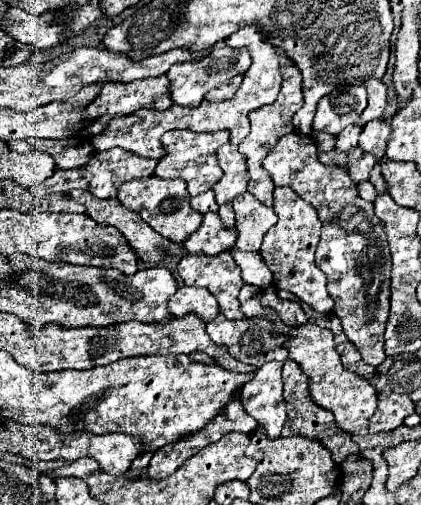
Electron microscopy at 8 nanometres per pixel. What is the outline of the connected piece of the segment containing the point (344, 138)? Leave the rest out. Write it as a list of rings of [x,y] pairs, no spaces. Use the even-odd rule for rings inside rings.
[[[357,124],[347,126],[347,128],[337,136],[337,152],[355,148],[355,146],[357,146],[357,138],[359,138],[359,134],[361,134],[361,130],[363,130],[363,126],[357,126]]]

